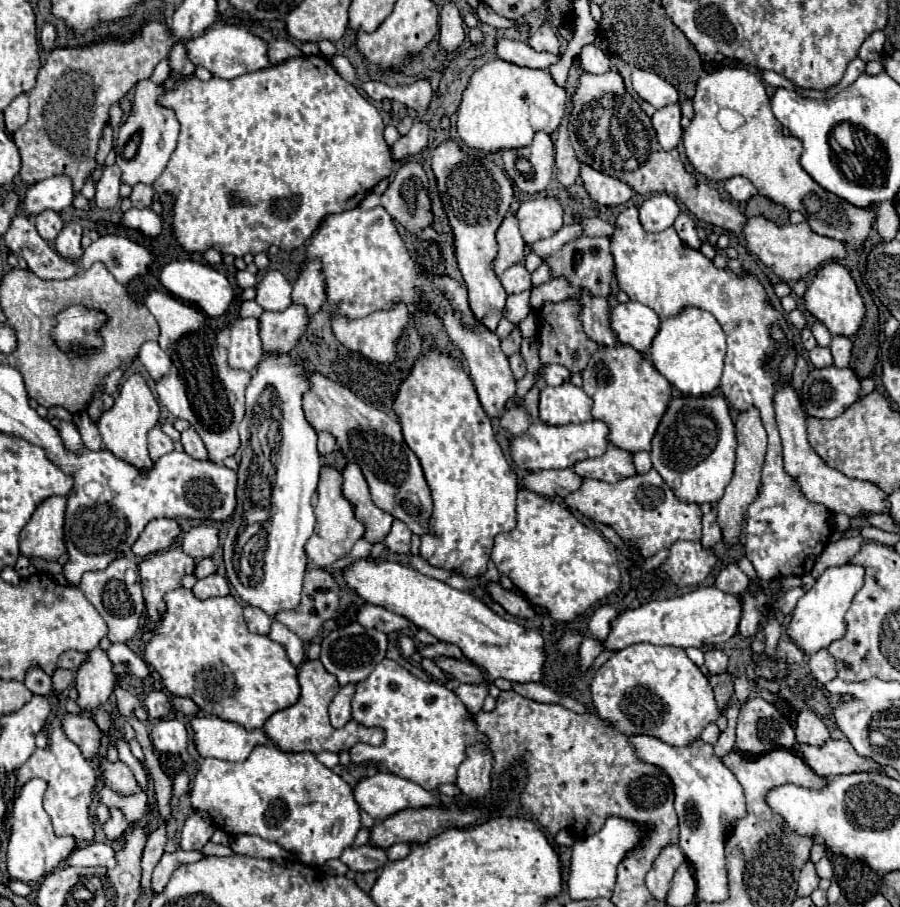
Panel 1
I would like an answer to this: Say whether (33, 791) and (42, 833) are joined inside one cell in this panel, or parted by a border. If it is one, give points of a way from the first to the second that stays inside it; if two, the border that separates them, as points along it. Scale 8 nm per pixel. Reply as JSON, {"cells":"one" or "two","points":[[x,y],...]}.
{"cells":"one","points":[[30,821]]}

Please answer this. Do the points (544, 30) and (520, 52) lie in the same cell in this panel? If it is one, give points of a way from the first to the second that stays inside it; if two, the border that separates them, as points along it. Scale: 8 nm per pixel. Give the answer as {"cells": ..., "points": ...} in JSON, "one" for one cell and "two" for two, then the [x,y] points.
{"cells":"two","points":[[526,42],[533,49],[535,49],[535,51],[538,51],[539,53],[547,52],[555,55],[559,54]]}

